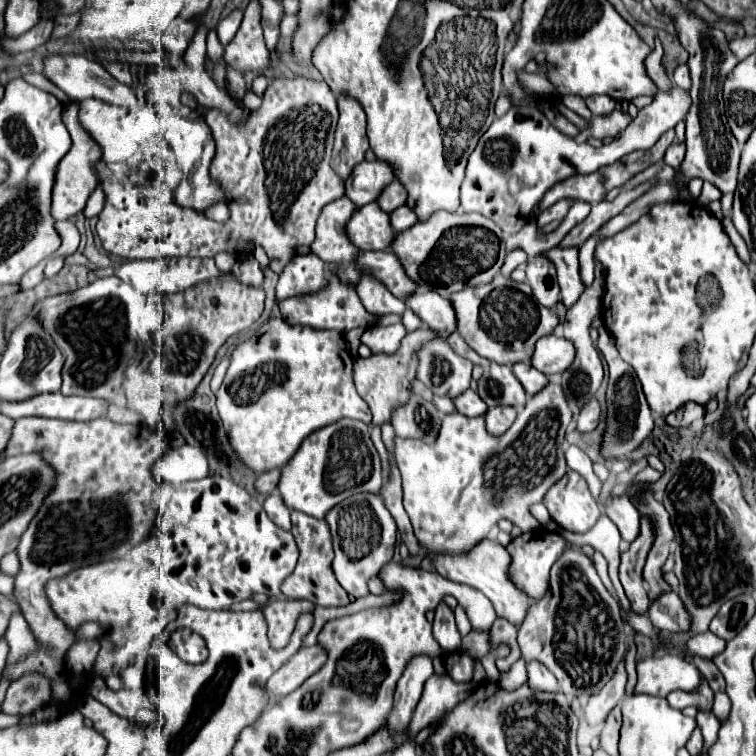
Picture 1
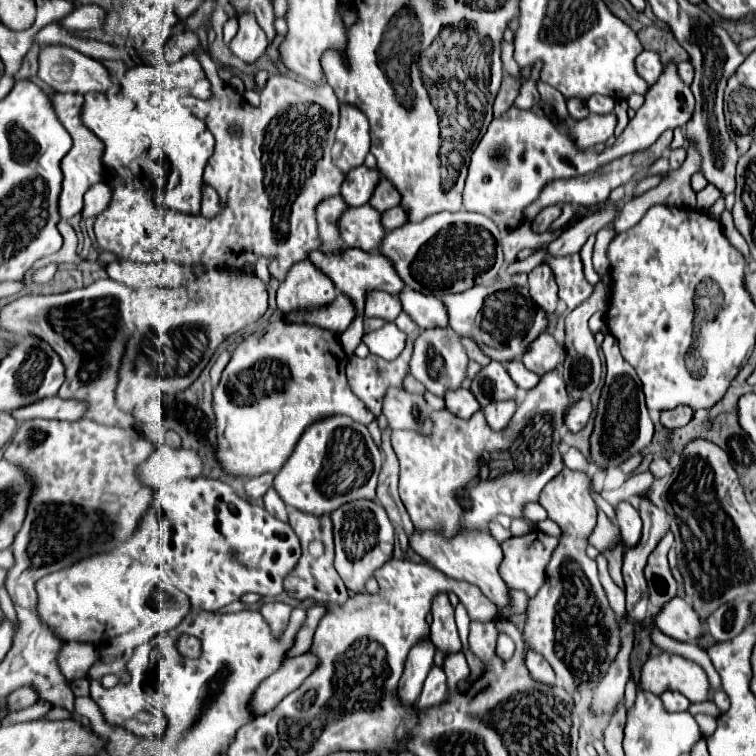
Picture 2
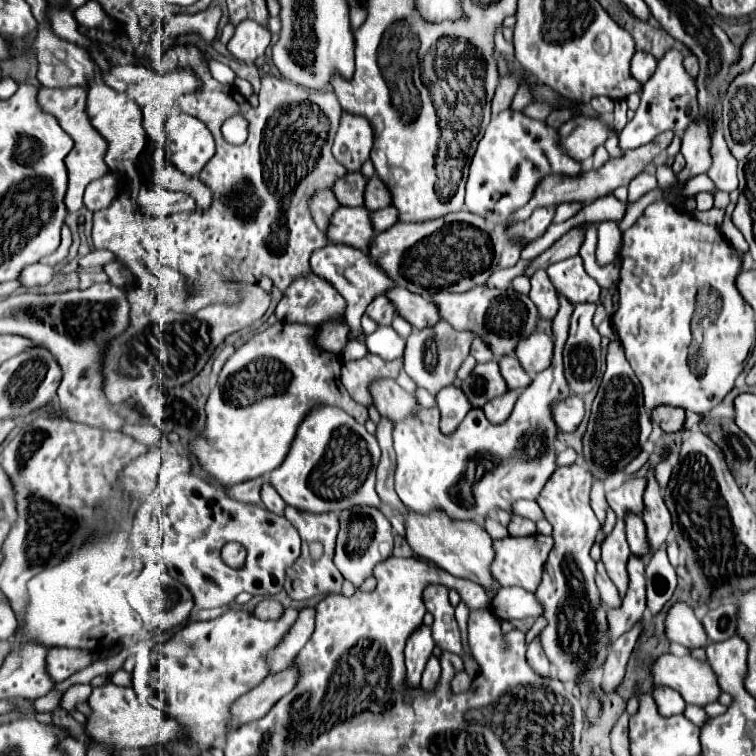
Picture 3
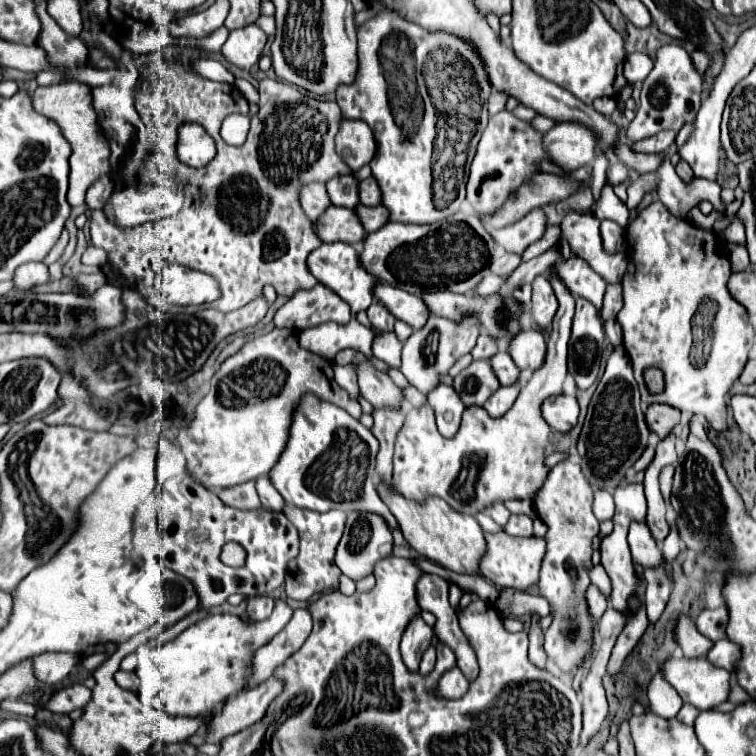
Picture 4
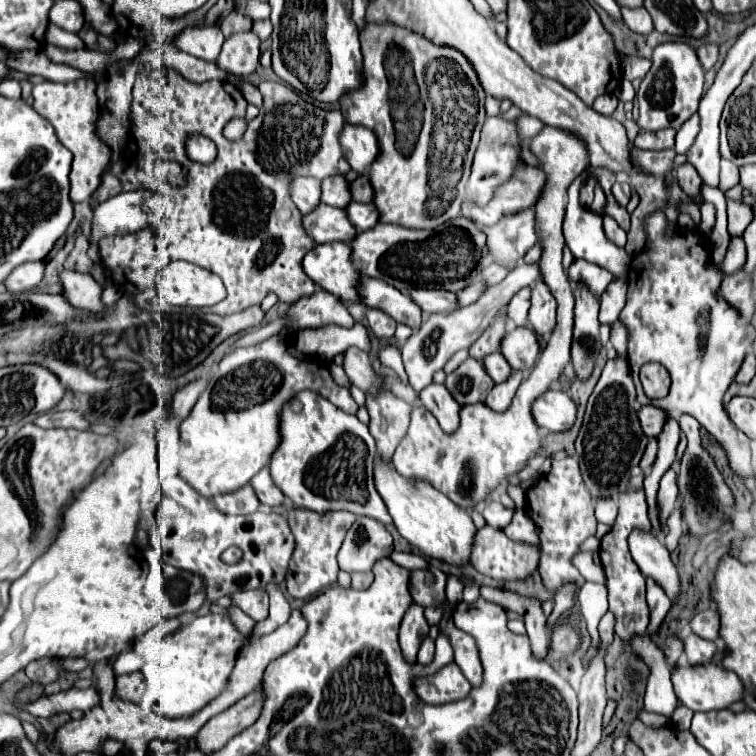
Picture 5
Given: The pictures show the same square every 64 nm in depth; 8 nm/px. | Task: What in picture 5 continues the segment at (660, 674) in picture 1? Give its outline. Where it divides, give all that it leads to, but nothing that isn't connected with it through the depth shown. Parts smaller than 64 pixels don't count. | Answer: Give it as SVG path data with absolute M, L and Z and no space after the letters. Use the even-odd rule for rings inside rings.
M680 664L680 668L672 668L672 684L674 684L678 700L684 706L692 708L694 712L698 712L698 710L724 710L732 702L740 700L744 694L744 688L742 688L742 682L738 680L738 676L734 672L724 670L720 664L702 664L700 668Z

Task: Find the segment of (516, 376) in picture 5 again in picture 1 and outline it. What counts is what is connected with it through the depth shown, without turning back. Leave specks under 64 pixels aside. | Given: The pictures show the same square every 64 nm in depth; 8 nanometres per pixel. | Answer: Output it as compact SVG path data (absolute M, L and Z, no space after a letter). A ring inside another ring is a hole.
M500 406L500 408L490 408L486 412L486 428L492 436L504 434L516 420L516 408Z

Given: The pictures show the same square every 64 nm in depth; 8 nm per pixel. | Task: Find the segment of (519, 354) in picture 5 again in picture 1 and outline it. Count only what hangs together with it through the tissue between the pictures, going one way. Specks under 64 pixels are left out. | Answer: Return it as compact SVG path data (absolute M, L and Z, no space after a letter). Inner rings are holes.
M544 336L536 342L536 352L532 356L532 366L544 372L546 376L560 374L572 366L576 358L576 348L572 342L558 336Z

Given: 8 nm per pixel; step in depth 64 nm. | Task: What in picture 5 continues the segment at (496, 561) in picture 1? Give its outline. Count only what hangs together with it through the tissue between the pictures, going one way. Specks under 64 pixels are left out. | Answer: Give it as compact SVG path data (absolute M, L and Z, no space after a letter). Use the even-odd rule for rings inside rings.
M378 460L376 464L376 490L388 506L394 526L400 536L416 546L424 556L448 562L450 566L464 568L470 564L470 552L476 544L476 532L470 514L456 504L452 504L444 494L434 490L428 482L412 482L402 478L392 464Z

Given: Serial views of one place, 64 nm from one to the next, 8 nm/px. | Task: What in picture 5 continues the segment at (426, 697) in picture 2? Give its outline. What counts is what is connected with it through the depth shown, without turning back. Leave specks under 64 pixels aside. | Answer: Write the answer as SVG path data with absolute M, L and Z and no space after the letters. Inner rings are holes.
M424 638L422 646L420 646L420 652L418 652L418 664L426 666L432 660L434 660L434 640L432 638Z

